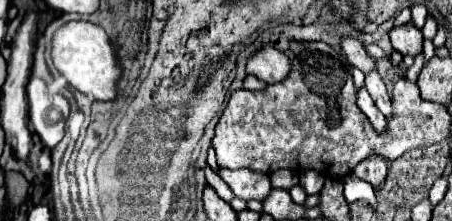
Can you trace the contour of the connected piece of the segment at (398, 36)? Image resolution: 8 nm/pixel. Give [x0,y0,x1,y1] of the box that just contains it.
[389,22,423,56]

